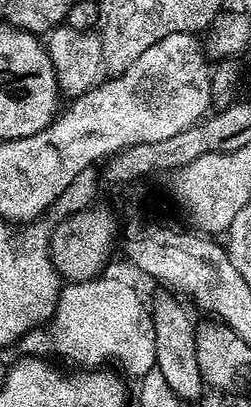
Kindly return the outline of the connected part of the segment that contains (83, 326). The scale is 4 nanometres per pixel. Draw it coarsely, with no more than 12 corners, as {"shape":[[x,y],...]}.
{"shape":[[121,281],[64,284],[19,357],[126,376],[154,369],[146,302]]}

